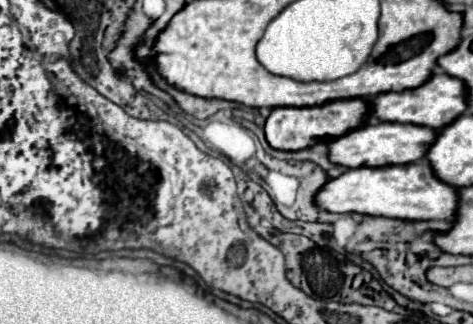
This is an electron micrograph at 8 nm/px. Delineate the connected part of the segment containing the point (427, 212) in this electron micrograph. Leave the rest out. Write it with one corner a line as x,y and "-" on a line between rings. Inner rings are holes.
415,161
407,165
385,165
385,167
357,167
329,179
317,193
315,205
329,213
363,213
375,217
423,221
423,219
443,219
453,217
453,187
441,185
425,161

